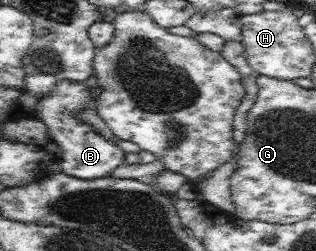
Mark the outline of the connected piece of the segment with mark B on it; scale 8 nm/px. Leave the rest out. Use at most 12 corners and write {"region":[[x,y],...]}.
{"region":[[62,80],[36,119],[61,147],[62,172],[112,175],[125,151],[74,113],[94,106],[84,82]]}

